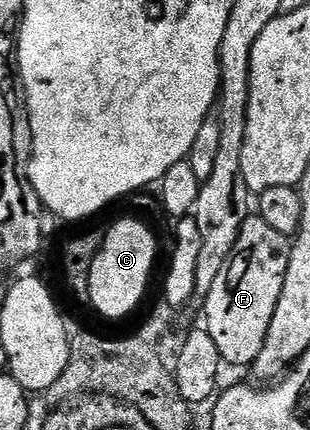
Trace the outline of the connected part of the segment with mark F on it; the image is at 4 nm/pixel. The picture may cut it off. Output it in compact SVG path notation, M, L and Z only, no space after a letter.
M248 215L243 221L229 258L225 258L221 274L217 274L217 282L213 282L213 290L205 297L205 329L216 343L224 365L236 364L246 369L261 354L265 334L269 334L269 322L273 322L273 310L281 298L288 251L288 241L259 215Z

